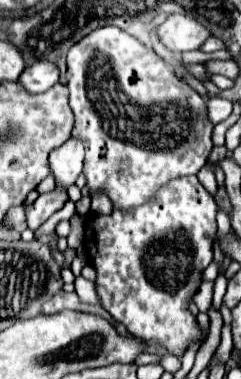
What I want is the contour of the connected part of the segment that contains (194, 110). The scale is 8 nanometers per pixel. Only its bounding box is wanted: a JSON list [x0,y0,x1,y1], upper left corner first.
[68,26,214,210]

